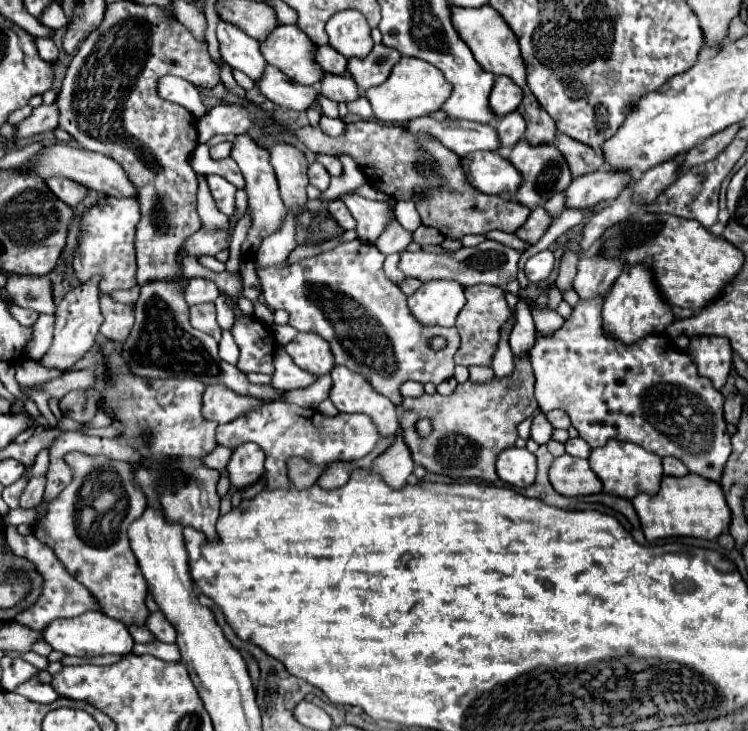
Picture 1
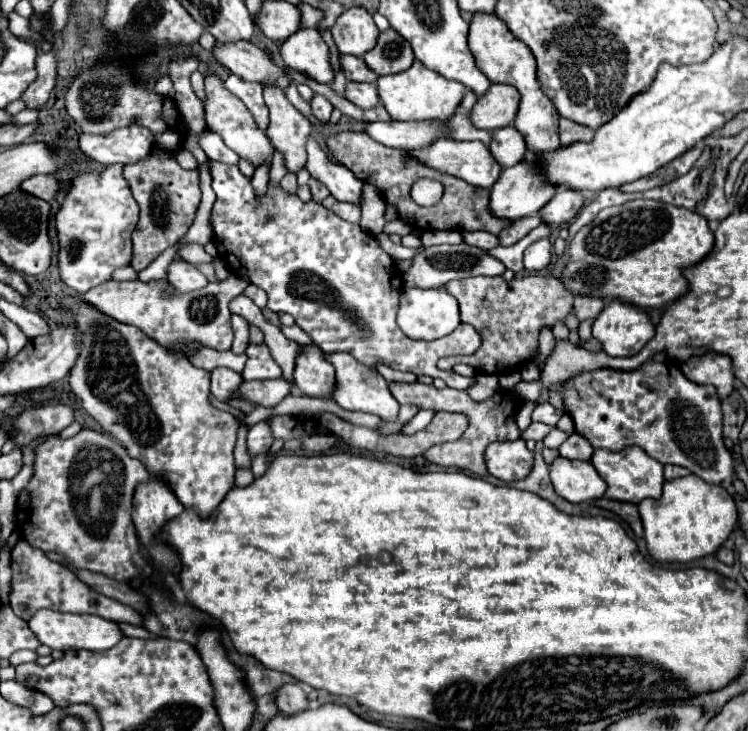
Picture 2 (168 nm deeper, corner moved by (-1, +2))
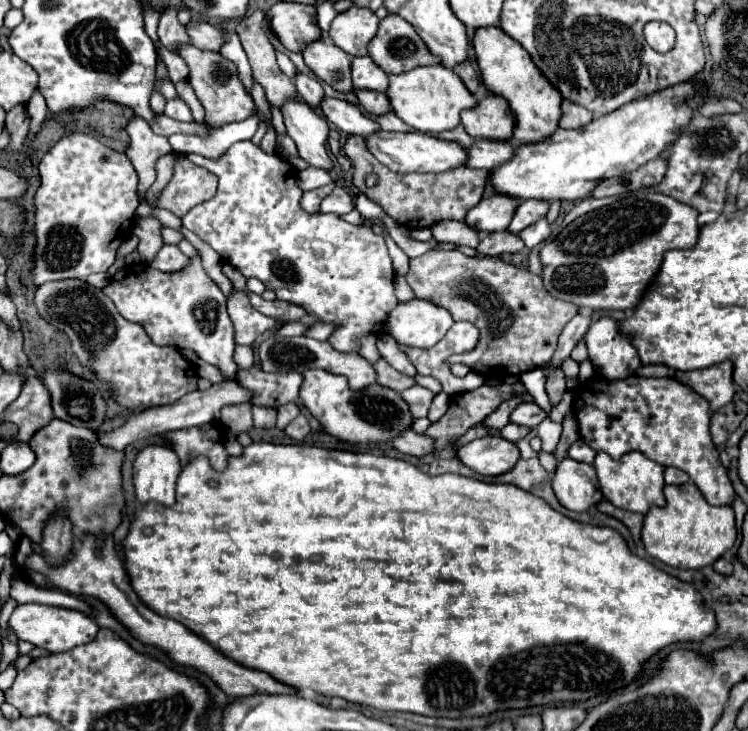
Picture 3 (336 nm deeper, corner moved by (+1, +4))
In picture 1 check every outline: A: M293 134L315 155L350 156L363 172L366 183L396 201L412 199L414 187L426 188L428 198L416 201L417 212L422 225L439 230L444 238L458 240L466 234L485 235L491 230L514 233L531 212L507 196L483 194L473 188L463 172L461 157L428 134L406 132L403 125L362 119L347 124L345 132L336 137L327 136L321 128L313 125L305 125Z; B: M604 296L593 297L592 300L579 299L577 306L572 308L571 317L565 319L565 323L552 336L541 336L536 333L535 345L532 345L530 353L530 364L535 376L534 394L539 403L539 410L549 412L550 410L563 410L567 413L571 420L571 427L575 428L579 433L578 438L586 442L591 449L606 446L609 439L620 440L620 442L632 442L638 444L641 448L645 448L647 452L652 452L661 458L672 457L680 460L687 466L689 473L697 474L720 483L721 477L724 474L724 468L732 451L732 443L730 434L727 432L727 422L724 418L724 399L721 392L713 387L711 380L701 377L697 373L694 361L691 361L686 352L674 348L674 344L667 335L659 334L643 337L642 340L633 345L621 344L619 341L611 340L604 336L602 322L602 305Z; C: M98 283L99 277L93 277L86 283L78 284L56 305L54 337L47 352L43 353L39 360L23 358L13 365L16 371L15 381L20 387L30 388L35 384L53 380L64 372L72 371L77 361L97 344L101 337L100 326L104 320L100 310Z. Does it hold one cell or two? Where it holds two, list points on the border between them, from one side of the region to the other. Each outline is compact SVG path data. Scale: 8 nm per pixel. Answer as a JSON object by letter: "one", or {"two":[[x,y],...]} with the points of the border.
{"A":"one","B":"one","C":{"two":[[37,360],[43,367],[57,369],[61,373]]}}

